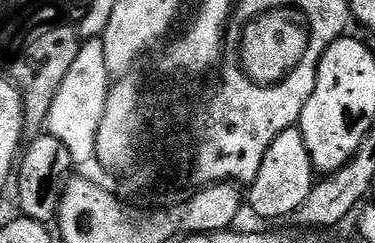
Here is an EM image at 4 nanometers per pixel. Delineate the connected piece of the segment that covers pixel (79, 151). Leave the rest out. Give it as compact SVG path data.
M101 37L83 41L76 61L70 66L61 89L50 108L46 125L49 135L58 138L70 152L73 165L92 164L96 157L98 128L105 117L110 77L106 70L105 44Z

